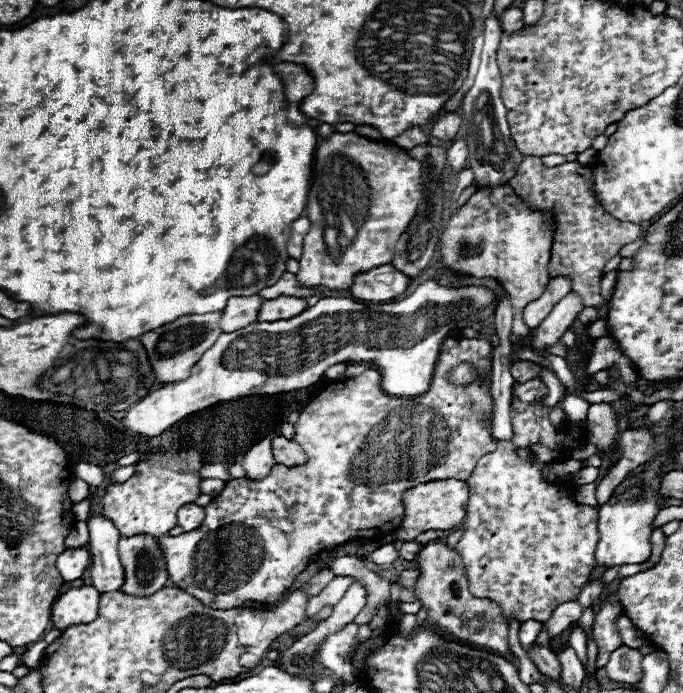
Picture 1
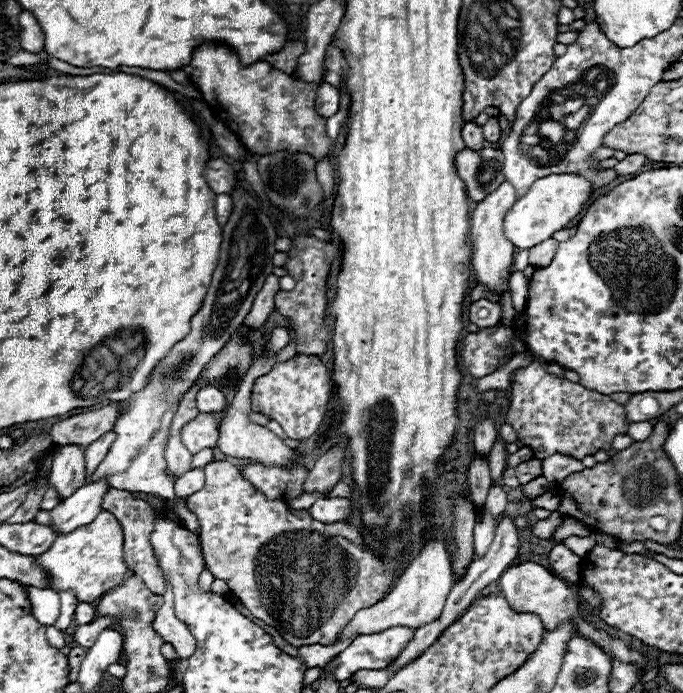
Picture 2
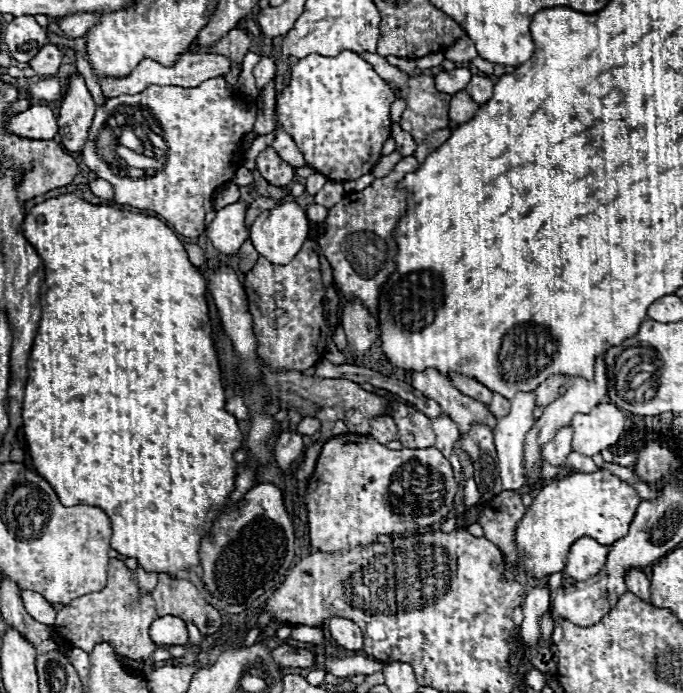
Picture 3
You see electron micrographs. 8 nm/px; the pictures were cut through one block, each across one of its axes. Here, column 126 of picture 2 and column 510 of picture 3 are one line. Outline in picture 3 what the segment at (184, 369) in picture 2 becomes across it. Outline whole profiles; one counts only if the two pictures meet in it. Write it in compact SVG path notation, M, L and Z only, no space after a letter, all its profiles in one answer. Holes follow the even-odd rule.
M518 392L514 398L510 398L510 412L502 418L496 418L496 428L494 428L494 442L496 442L496 452L500 460L500 480L504 490L518 490L526 484L524 476L524 438L526 434L534 428L534 408L536 408L536 398L534 392Z

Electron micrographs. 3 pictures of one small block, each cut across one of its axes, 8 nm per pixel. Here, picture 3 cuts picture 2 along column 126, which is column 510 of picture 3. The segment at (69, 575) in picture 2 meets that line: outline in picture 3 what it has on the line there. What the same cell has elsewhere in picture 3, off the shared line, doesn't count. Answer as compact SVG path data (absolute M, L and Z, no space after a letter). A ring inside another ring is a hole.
M606 470L594 474L570 474L546 484L536 494L532 506L516 528L516 542L518 548L526 552L526 558L520 566L506 566L506 570L516 574L524 572L532 578L546 578L548 574L562 572L568 560L568 550L578 538L588 536L606 546L622 538L630 528L640 502L642 498L636 494L632 484Z

